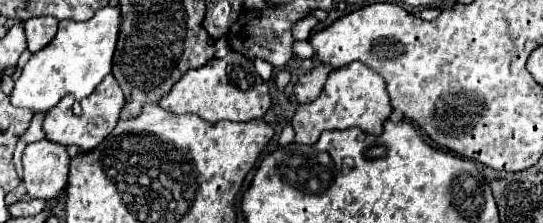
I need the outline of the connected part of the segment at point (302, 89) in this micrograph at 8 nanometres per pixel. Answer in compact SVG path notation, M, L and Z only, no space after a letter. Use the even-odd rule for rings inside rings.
M319 64L319 66L313 68L311 72L303 74L303 76L297 80L295 88L293 88L297 102L311 102L311 100L315 100L315 98L319 96L319 92L321 92L321 88L323 88L323 84L325 84L329 72L331 72L329 66Z

